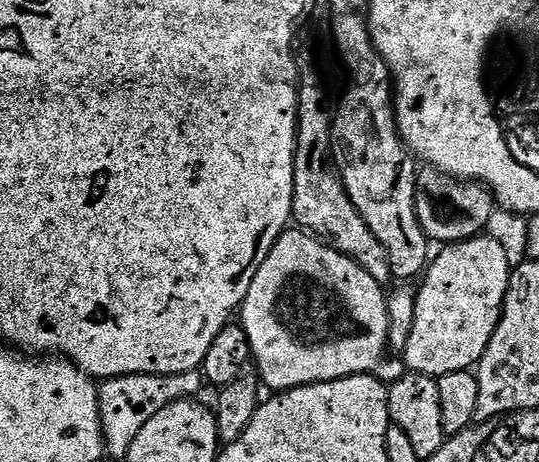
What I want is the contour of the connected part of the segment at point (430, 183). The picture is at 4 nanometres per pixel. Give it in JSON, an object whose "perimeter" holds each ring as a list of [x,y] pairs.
{"perimeter":[[[424,166],[416,173],[416,213],[422,230],[429,241],[437,245],[457,244],[481,235],[490,222],[492,212],[498,205],[492,193],[482,184],[456,180],[445,172],[431,166]]]}

